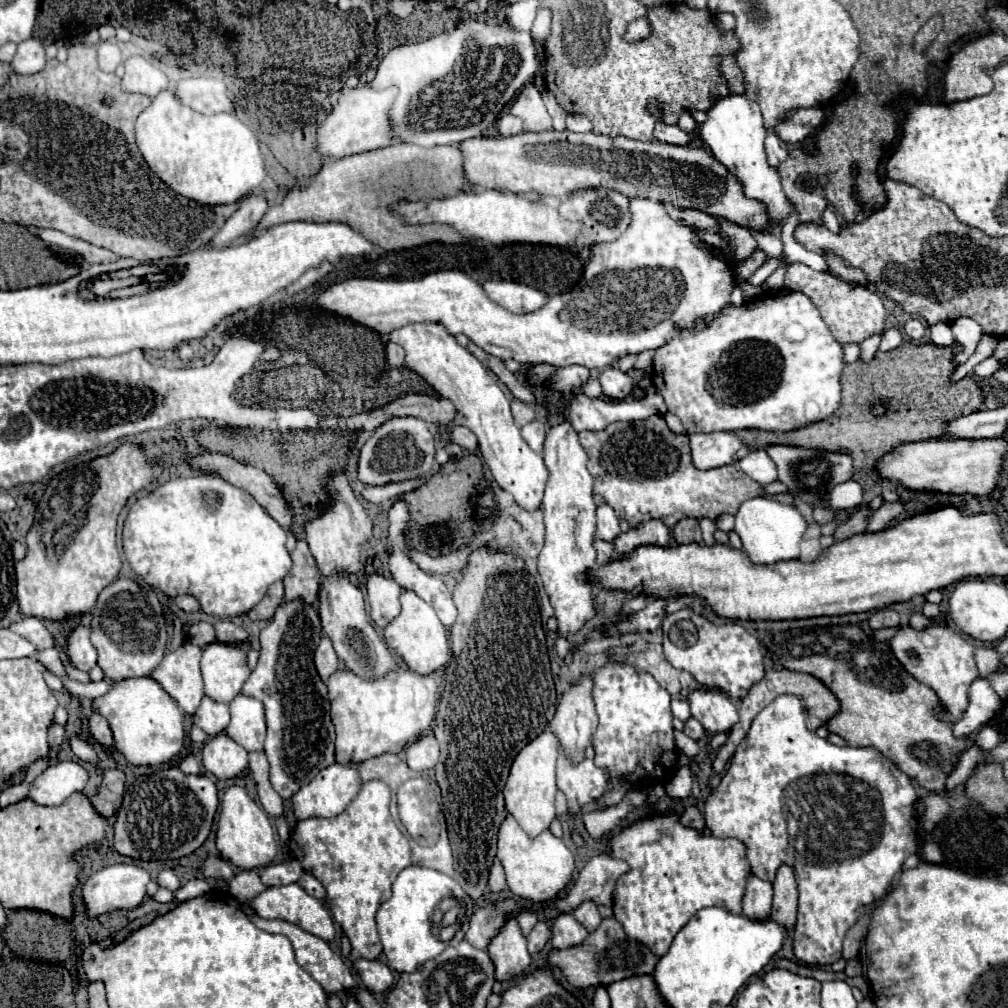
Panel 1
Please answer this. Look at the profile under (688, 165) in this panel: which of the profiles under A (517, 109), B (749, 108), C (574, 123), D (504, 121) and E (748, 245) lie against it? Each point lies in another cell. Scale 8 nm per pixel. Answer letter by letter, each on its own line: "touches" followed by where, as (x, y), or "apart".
A: touches (537, 132)
B: touches (740, 186)
C: touches (578, 131)
D: touches (512, 135)
E: touches (735, 222)

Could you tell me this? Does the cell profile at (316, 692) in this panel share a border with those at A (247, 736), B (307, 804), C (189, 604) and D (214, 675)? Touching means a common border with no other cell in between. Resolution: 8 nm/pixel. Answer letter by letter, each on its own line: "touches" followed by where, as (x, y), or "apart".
A: touches (264, 714)
B: touches (312, 779)
C: apart
D: touches (245, 681)

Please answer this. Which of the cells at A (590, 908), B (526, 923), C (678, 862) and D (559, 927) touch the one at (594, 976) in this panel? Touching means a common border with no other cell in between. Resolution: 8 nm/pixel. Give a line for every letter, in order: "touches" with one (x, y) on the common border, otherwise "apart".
A: touches (597, 926)
B: apart
C: touches (633, 938)
D: touches (573, 946)

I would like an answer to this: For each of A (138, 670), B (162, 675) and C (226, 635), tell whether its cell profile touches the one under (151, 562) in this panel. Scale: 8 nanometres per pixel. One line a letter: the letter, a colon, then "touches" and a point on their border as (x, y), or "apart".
A: touches (143, 584)
B: apart
C: touches (224, 617)

